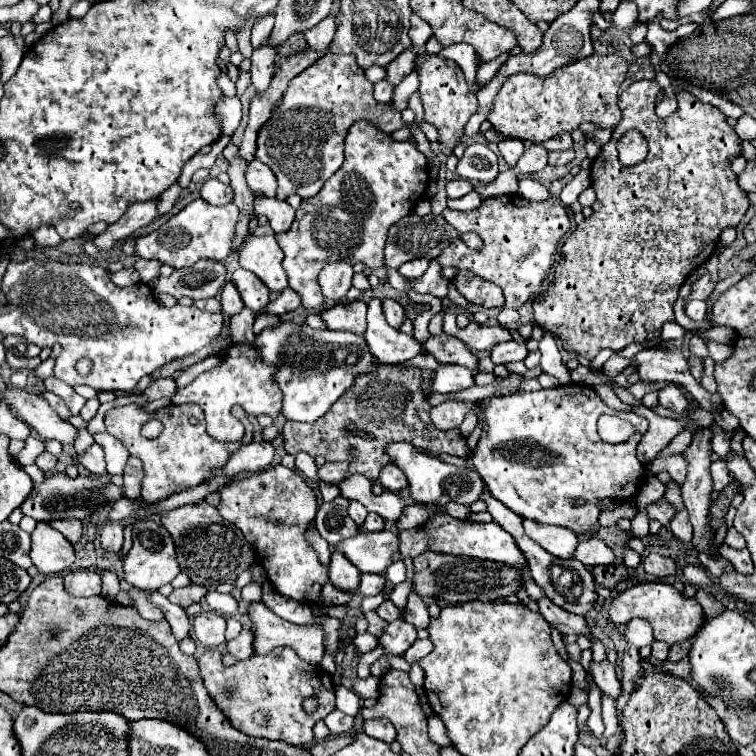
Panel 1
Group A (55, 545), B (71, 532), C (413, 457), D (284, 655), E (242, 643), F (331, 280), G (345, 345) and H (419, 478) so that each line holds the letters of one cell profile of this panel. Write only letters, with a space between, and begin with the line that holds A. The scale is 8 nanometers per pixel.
A
B
C H
D
E
F
G

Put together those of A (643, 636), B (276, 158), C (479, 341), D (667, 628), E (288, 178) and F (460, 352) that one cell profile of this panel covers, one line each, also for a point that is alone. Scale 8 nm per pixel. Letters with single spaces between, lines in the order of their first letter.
A
B E
C
D
F

